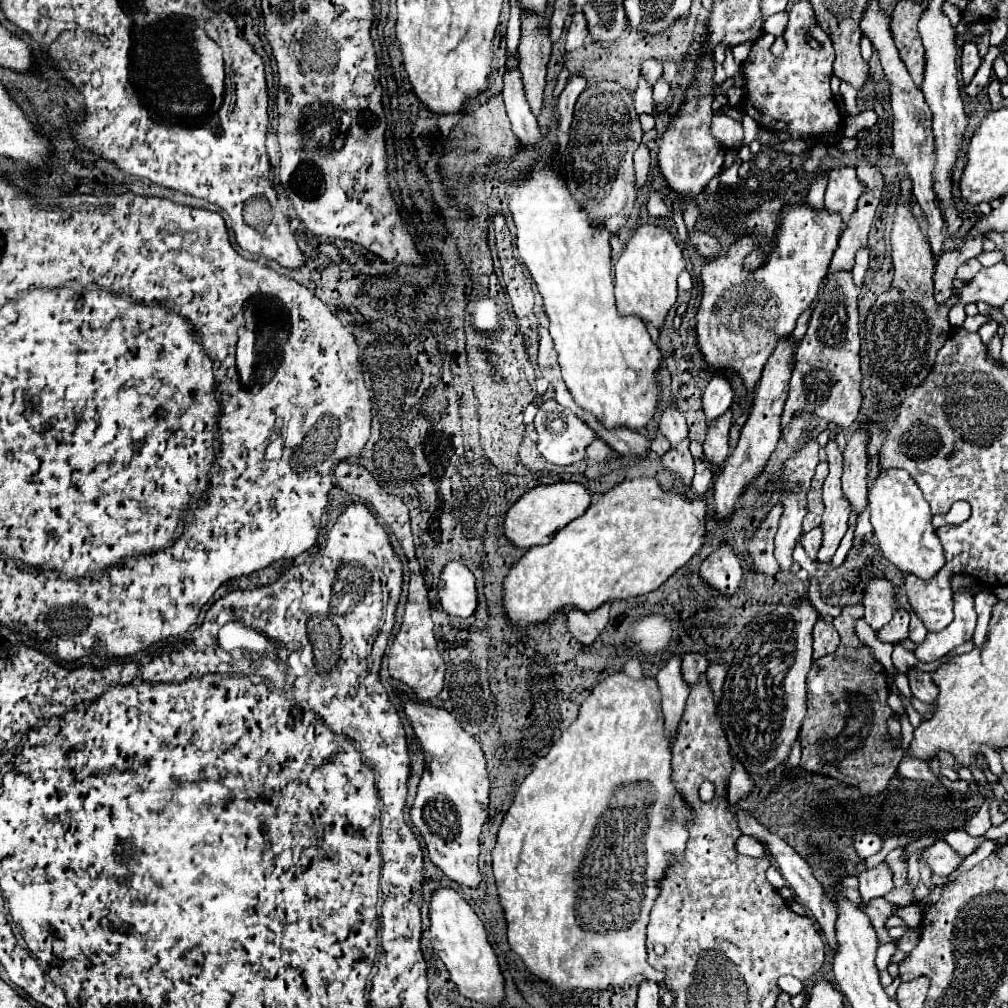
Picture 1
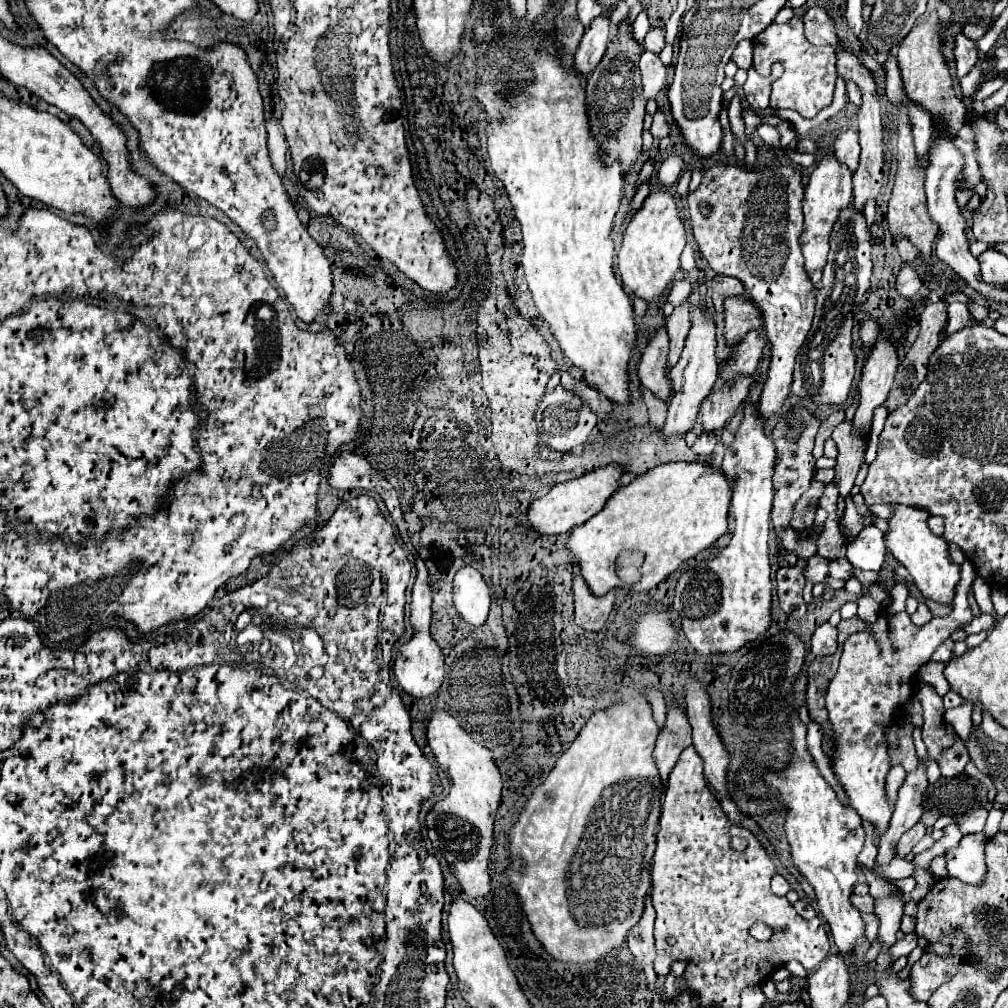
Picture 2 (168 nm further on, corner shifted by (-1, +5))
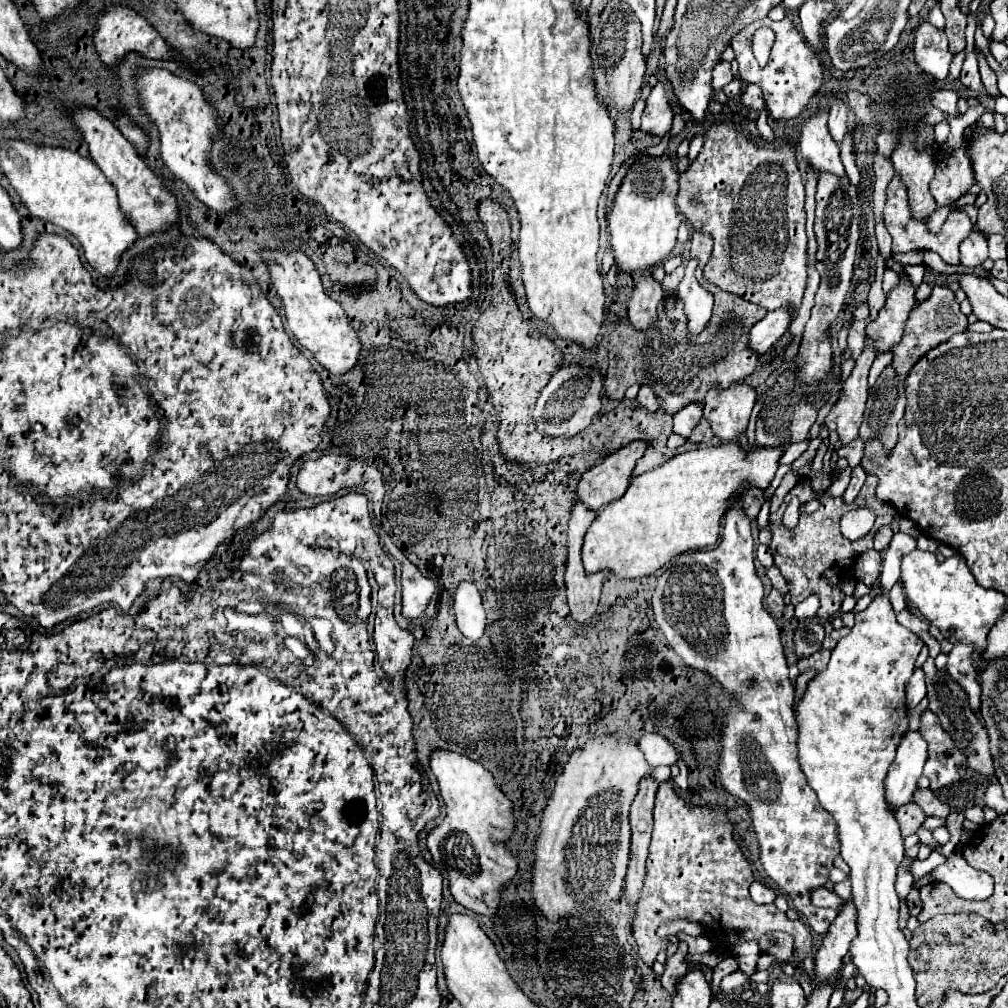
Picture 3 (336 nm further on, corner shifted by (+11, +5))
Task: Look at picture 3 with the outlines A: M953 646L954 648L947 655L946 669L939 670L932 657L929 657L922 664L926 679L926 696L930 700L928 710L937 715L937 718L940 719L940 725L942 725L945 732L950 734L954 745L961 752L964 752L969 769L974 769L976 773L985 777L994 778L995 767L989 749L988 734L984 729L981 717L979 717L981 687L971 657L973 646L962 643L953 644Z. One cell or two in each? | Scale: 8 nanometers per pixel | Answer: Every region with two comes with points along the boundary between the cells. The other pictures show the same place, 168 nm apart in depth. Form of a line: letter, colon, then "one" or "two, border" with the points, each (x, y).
A: two, border (946, 668), (949, 675), (966, 693), (968, 703), (978, 715)

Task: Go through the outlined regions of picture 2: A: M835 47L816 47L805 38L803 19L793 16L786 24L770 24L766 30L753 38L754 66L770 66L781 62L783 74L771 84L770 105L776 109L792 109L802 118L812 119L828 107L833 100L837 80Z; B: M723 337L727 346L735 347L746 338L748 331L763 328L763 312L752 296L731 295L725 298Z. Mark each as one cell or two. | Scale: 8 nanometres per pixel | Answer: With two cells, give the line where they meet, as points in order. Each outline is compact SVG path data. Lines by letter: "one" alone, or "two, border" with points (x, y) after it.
A: one
B: one

